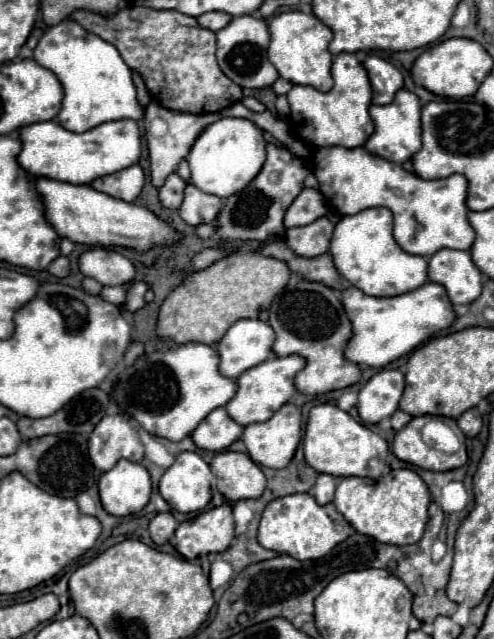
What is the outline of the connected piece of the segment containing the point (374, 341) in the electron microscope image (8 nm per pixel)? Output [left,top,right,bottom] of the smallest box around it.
[342,282,456,368]

